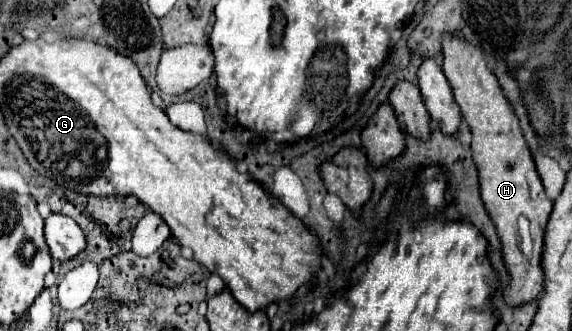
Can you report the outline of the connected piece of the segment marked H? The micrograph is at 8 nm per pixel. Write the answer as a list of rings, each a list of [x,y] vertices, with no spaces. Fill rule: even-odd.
[[[447,34],[443,38],[443,72],[453,88],[455,102],[459,104],[461,114],[471,128],[473,134],[471,150],[473,150],[473,162],[479,172],[481,198],[501,238],[501,254],[505,268],[509,272],[509,284],[503,288],[503,300],[511,308],[529,304],[543,290],[543,270],[541,270],[543,236],[553,202],[547,198],[541,178],[535,170],[535,162],[523,138],[519,118],[515,116],[513,108],[501,94],[499,82],[491,72],[491,68],[487,66],[483,52],[477,46]],[[519,216],[525,216],[531,222],[531,236],[533,236],[531,256],[525,256],[519,250],[519,242],[521,242],[517,232]]]

